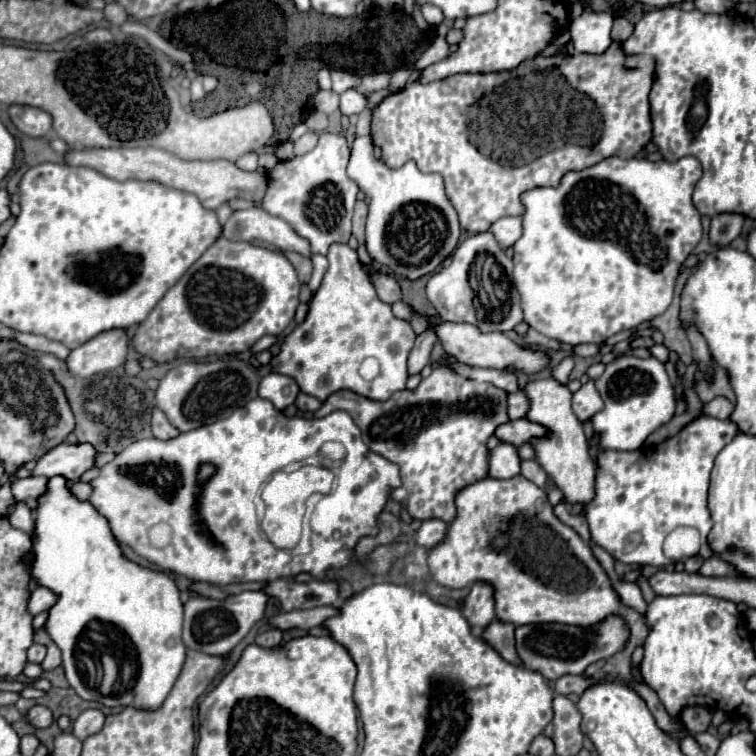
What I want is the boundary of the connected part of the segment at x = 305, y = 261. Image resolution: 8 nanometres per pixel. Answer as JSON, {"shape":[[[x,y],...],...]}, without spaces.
{"shape":[[[284,253],[288,257],[288,261],[294,265],[296,273],[298,273],[298,279],[302,283],[308,283],[310,281],[310,275],[312,275],[312,261],[308,257],[300,257],[298,253]]]}

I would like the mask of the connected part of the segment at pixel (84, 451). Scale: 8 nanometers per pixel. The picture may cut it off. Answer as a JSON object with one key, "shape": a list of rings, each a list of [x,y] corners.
{"shape":[[[60,443],[52,449],[48,449],[38,463],[34,465],[30,475],[44,475],[44,477],[56,477],[62,475],[68,481],[78,481],[84,471],[94,467],[94,455],[96,449],[88,443],[80,445],[66,445]]]}

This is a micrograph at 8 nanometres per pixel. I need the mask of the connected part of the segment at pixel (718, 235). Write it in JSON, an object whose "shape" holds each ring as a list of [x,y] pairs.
{"shape":[[[720,213],[712,217],[710,243],[714,247],[730,245],[730,241],[740,235],[742,223],[744,223],[744,215],[738,215],[738,213]]]}

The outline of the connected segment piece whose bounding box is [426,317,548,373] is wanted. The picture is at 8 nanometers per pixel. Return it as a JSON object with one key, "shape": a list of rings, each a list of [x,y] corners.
{"shape":[[[426,317],[428,325],[434,327],[434,333],[438,335],[438,341],[442,343],[444,351],[452,357],[456,357],[464,365],[472,367],[494,367],[494,369],[516,369],[524,373],[536,373],[548,365],[548,359],[540,351],[526,351],[520,349],[508,335],[504,333],[482,333],[476,325],[468,323],[452,323],[452,321],[440,321],[436,323],[432,317]]]}

